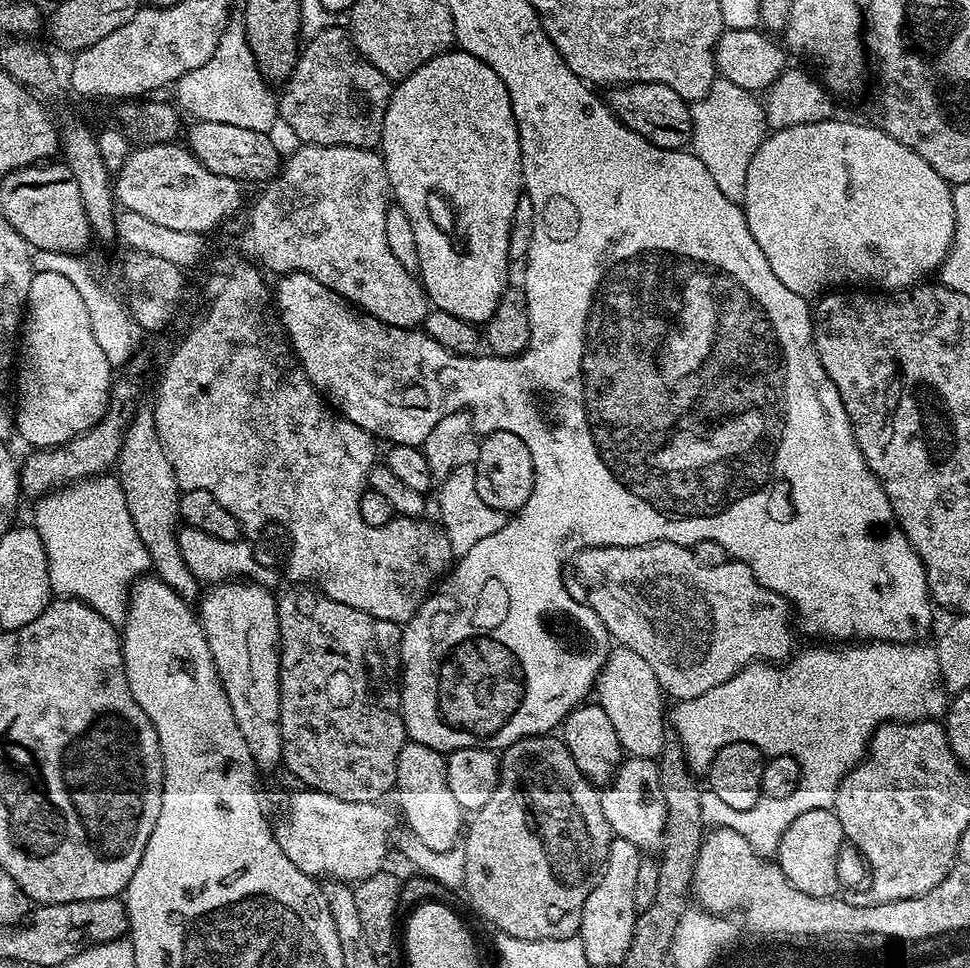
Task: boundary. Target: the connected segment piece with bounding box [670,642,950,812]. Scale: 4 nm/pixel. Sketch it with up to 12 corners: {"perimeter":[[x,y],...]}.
{"perimeter":[[928,642],[748,664],[670,712],[694,770],[793,756],[799,811],[889,722],[948,711]]}

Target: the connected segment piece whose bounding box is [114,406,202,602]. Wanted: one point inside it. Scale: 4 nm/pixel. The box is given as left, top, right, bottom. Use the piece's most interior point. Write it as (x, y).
(152, 494)

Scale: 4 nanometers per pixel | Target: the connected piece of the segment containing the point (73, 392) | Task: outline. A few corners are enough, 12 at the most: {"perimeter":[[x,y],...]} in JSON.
{"perimeter":[[37,271],[14,372],[36,450],[108,410],[114,370],[70,278]]}

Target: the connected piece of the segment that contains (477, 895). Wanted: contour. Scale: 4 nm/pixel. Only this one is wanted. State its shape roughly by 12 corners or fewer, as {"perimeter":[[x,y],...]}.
{"perimeter":[[559,735],[462,836],[497,933],[571,940],[614,837]]}

